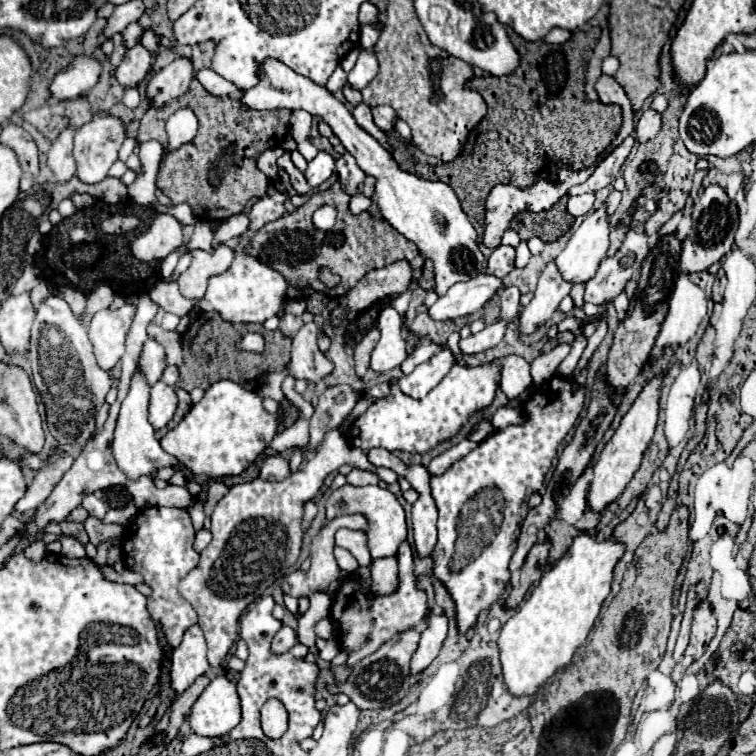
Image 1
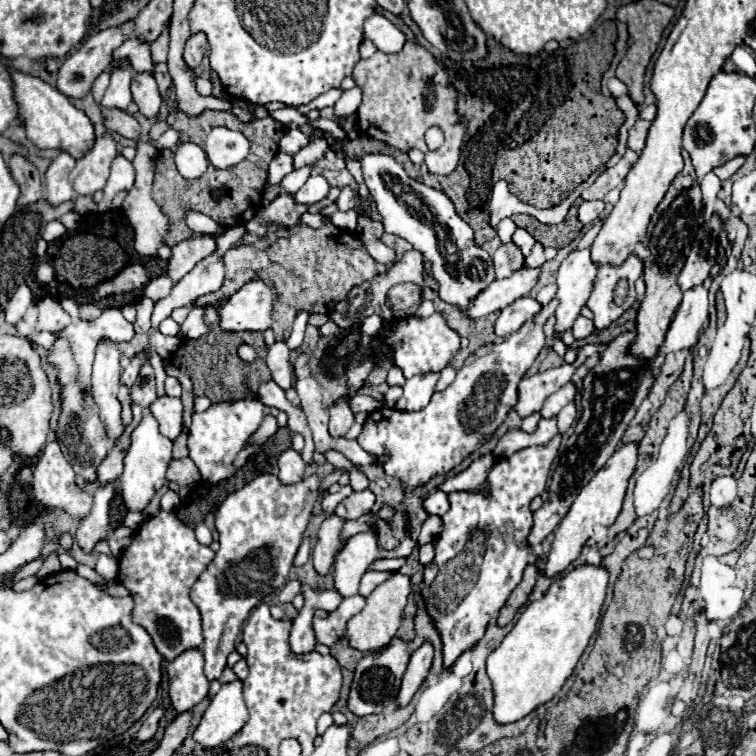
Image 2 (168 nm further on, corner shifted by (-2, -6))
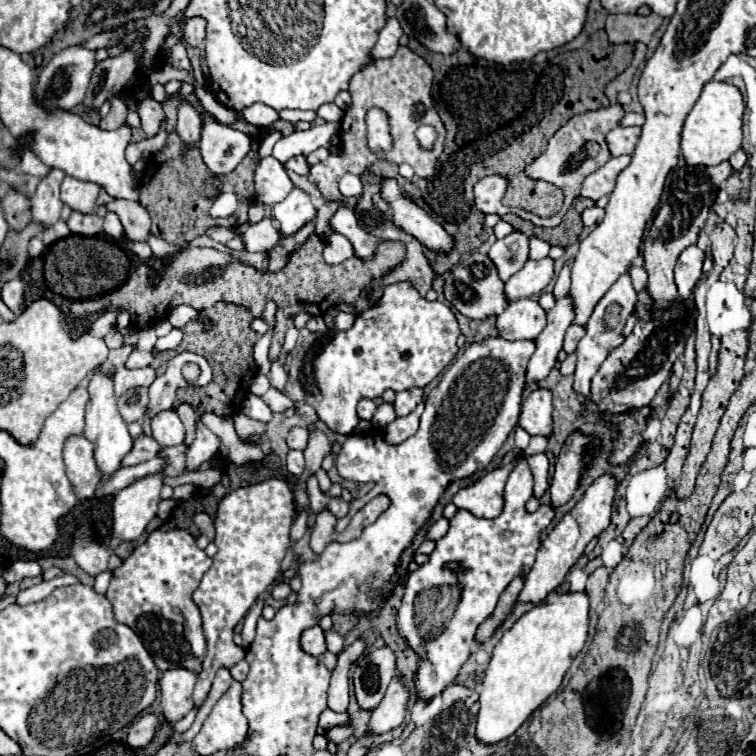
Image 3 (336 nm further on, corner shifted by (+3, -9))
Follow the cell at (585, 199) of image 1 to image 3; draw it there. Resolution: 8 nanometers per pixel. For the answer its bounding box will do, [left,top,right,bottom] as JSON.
[583,207,605,227]

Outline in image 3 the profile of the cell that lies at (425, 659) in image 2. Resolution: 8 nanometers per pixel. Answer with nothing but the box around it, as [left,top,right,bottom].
[367,679,409,735]

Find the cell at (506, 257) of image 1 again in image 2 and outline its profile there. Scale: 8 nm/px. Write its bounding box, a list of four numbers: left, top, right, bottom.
[494,244,524,278]

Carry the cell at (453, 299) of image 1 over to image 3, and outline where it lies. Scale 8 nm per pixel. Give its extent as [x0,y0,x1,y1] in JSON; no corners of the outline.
[505,257,555,301]

